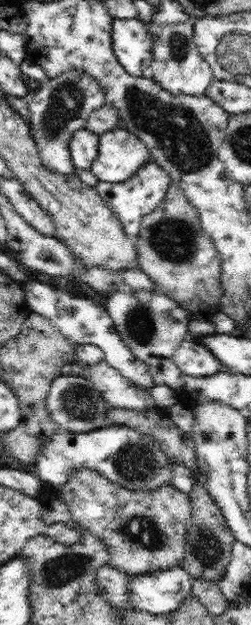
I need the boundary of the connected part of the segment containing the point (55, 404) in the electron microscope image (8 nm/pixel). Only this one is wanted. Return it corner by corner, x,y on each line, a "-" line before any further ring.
57,376
50,385
46,397
46,409
51,419
65,427
68,432
86,434
107,425
107,415
110,407
104,400
104,395
93,388
91,380
82,376

